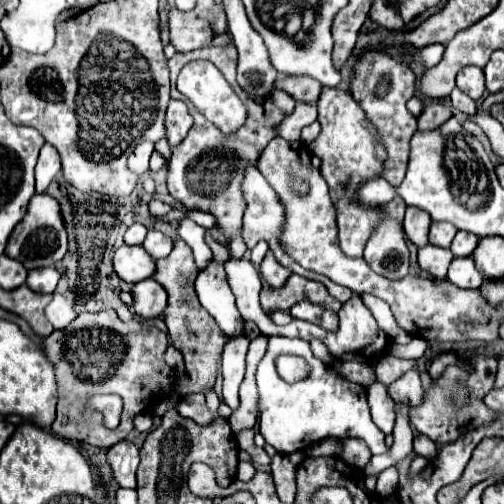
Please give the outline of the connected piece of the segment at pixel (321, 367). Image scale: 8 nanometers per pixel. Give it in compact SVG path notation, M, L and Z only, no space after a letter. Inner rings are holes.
M269 337L267 353L257 367L257 389L259 389L259 419L261 433L269 445L277 449L277 453L293 453L305 451L307 445L321 441L325 437L359 437L363 439L371 453L385 453L383 431L373 423L369 405L367 405L367 389L363 385L347 381L339 375L331 365L315 359L309 347L309 341L289 339L289 337ZM281 353L301 355L311 365L311 375L305 381L287 383L277 375L275 359Z

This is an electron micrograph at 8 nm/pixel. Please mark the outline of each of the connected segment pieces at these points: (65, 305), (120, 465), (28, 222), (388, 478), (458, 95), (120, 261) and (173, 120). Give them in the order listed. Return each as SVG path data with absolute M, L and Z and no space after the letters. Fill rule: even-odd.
M53 295L53 301L47 305L47 319L55 329L65 329L77 317L73 305L63 295Z
M119 441L109 449L107 459L113 467L113 475L115 475L117 483L121 487L135 489L137 487L135 471L139 467L139 447L131 441Z
M47 193L33 195L25 217L21 219L21 223L13 229L13 235L9 237L9 245L5 253L17 259L19 263L23 263L27 269L55 265L59 259L63 259L63 255L67 253L67 233L61 219L59 203L51 195Z
M387 467L385 471L379 473L379 477L377 477L377 493L381 497L393 495L397 491L397 485L399 485L399 471L397 471L397 467Z
M455 89L453 93L451 93L451 103L453 103L453 107L457 107L461 113L465 113L465 115L475 115L477 113L477 103L473 101L473 99L469 99L469 95L465 95L463 91L459 91L459 89Z
M121 245L113 255L113 267L117 275L127 283L137 283L153 277L157 267L153 257L141 245Z
M171 99L165 117L165 137L169 145L175 147L177 143L181 143L181 139L185 139L191 125L193 125L193 117L189 115L187 105L183 101Z

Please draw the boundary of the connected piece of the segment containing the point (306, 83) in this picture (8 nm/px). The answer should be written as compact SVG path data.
M279 77L275 83L275 89L287 91L295 101L317 103L323 85L311 77L287 77L287 79Z

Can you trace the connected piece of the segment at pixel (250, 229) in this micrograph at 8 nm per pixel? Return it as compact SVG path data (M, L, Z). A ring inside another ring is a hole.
M247 165L247 167L245 167L243 183L241 183L241 191L243 191L243 195L245 195L245 203L247 203L245 219L243 219L243 239L245 239L245 243L247 243L247 249L253 249L253 247L255 247L261 239L263 239L263 241L267 241L267 243L269 243L269 249L271 249L271 251L273 251L273 255L275 255L275 259L277 259L283 267L287 267L289 271L293 271L293 273L297 273L297 275L301 275L301 277L321 281L321 283L327 287L327 291L329 291L329 293L331 293L337 301L345 303L345 301L353 295L347 287L337 285L337 283L333 283L331 279L327 279L327 277L323 277L323 275L319 275L319 273L313 273L313 271L303 269L299 263L295 263L293 259L289 259L289 255L285 255L285 253L281 251L281 247L277 247L277 231L281 229L283 213L285 213L285 211L281 209L281 201L277 199L275 191L269 187L269 183L265 183L265 179L261 177L261 173L257 171L257 167L255 167L255 165Z

